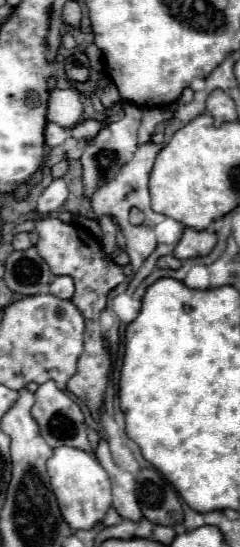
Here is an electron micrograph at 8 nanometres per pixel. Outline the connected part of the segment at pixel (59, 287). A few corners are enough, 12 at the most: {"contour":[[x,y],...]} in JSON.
{"contour":[[57,276],[51,294],[57,298],[73,296],[73,280]]}

